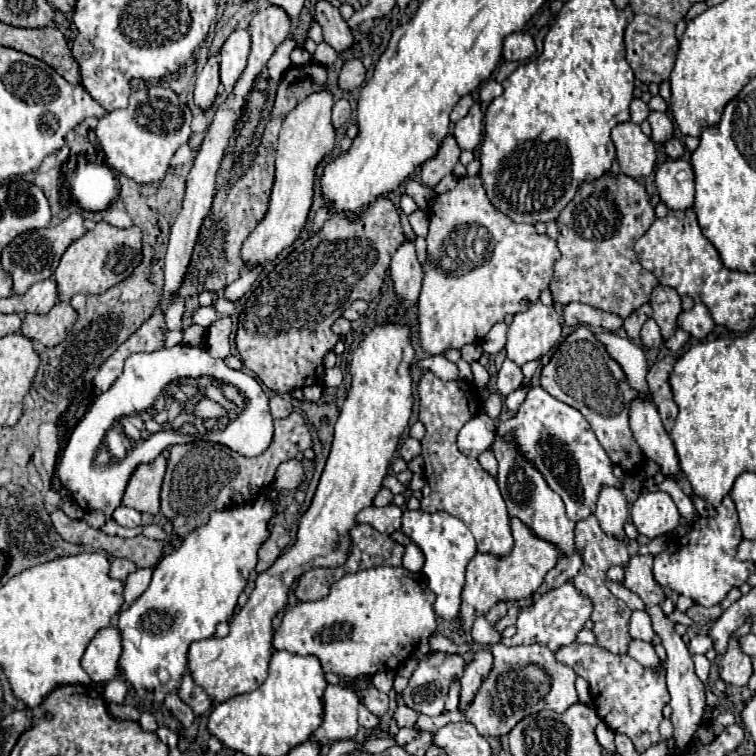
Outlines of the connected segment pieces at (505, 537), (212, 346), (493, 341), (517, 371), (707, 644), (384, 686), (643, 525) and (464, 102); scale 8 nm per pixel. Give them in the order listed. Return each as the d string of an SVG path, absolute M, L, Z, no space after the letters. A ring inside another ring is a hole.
M424 372L420 384L420 422L426 426L426 436L422 440L422 458L424 474L432 488L428 498L422 498L424 512L448 512L458 516L474 534L478 550L490 552L496 556L510 554L514 538L510 532L510 518L496 484L496 478L490 476L476 458L464 456L456 446L458 430L474 416L472 404L478 400L476 388L466 380L444 382L432 372Z
M222 316L208 328L206 348L208 354L214 358L228 358L230 356L230 318Z
M498 322L486 336L484 336L484 342L482 342L482 348L484 352L488 354L496 354L504 348L506 344L506 332L508 332L508 326L504 322Z
M504 360L500 372L498 372L498 392L502 396L508 396L512 390L516 390L524 380L524 374L522 374L522 368L518 364L514 364L512 360Z
M696 634L696 636L690 638L688 648L690 648L692 654L706 654L712 648L712 640L708 636L704 636L704 634Z
M388 670L388 672L376 674L376 676L372 676L372 684L374 684L378 690L392 690L394 674L396 674L396 670Z
M642 492L630 510L636 530L648 538L672 532L680 522L680 512L666 492Z
M462 96L462 100L458 100L458 104L454 106L454 110L452 110L452 114L450 114L452 124L456 124L460 118L464 118L464 116L470 112L472 106L474 106L474 98L472 98L472 96Z

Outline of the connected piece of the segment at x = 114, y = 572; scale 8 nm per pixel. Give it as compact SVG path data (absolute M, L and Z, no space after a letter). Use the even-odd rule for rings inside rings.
M114 558L114 560L112 560L112 568L110 568L110 576L112 576L112 578L118 578L118 580L126 580L128 574L132 574L132 572L136 572L136 570L138 570L138 568L136 568L134 562L130 562L130 560L126 560L126 558Z

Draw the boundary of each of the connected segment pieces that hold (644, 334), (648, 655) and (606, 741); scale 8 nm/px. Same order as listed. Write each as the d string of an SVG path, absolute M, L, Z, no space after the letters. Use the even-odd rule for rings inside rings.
M648 318L642 326L642 332L640 332L640 338L642 338L642 344L648 346L648 348L658 348L662 344L662 336L660 336L660 328L658 324Z
M630 640L628 644L628 656L636 658L642 666L656 666L660 662L660 658L654 652L654 646L650 642L642 642L642 640Z
M600 722L600 726L596 728L596 734L598 734L600 744L604 746L604 750L608 750L608 752L616 752L616 748L614 748L614 744L612 744L614 732L610 732L610 728L608 728L604 722Z

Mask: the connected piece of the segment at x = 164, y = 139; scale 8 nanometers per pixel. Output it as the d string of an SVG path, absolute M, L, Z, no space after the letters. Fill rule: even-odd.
M152 86L130 96L128 108L108 112L100 118L96 138L106 154L106 164L138 184L160 182L170 166L172 154L190 138L190 108L170 88Z

